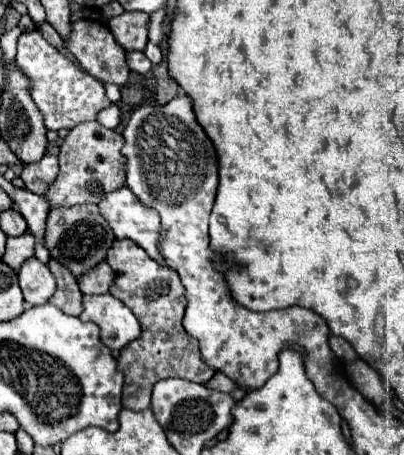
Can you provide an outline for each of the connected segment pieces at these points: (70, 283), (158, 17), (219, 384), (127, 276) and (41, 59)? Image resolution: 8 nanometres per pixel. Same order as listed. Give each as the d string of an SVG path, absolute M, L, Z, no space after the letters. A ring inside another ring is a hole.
M52 257L48 261L48 267L52 275L56 277L56 293L54 297L48 299L48 303L62 309L66 315L80 315L82 313L82 293L78 289L76 277L72 277L72 273L64 269L64 265L60 265L58 261L52 261Z
M156 9L156 13L150 13L150 25L148 25L148 35L152 43L160 43L162 39L166 39L164 33L164 17L166 17L166 9Z
M216 373L208 383L204 383L204 385L208 385L210 389L216 389L216 391L222 391L222 393L230 393L232 389L236 389L236 383L232 381L232 379L228 379L224 373Z
M128 239L112 241L106 263L116 273L116 279L110 287L112 297L128 305L142 327L140 337L126 345L118 355L118 369L124 373L122 407L132 411L148 409L152 387L160 379L180 377L194 383L208 381L208 377L214 375L214 369L210 369L202 361L198 341L190 337L182 327L186 299L178 275L170 267L152 261L148 253L144 253L144 249L140 249L134 241Z
M40 31L22 33L18 39L18 55L16 63L22 71L32 79L30 95L38 109L44 115L44 123L52 131L60 131L64 127L72 129L78 123L94 121L96 113L110 105L110 99L104 93L104 85L94 79L92 75L80 71L72 61L68 61L62 53L58 53L42 35Z

